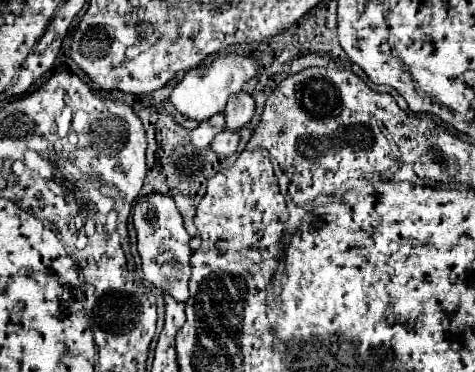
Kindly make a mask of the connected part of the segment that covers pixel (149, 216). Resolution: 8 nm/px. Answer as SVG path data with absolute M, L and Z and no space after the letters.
M152 193L138 199L134 207L134 227L138 233L138 253L142 259L144 277L164 295L174 297L184 303L188 299L188 279L190 279L190 235L182 225L182 215L178 213L174 201L168 195Z

